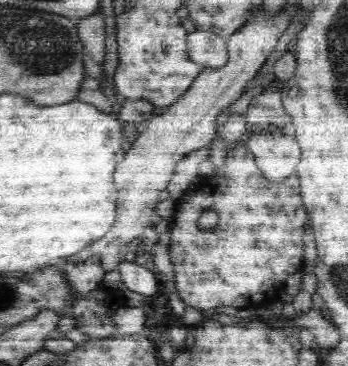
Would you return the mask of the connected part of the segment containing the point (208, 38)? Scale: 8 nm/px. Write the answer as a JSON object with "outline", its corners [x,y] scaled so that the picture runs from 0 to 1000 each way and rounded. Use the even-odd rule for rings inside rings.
{"outline":[[[563,82],[543,90],[534,126],[543,158],[595,189],[647,180],[658,156],[649,104],[601,82]]]}

